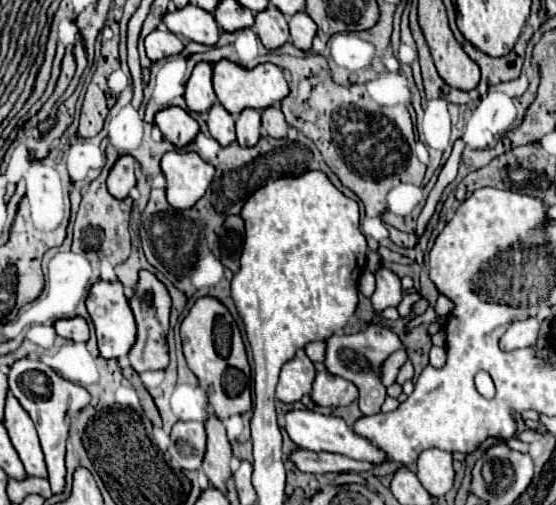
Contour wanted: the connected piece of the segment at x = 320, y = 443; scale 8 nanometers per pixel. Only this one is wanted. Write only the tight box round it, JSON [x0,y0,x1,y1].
[280,409,386,463]

